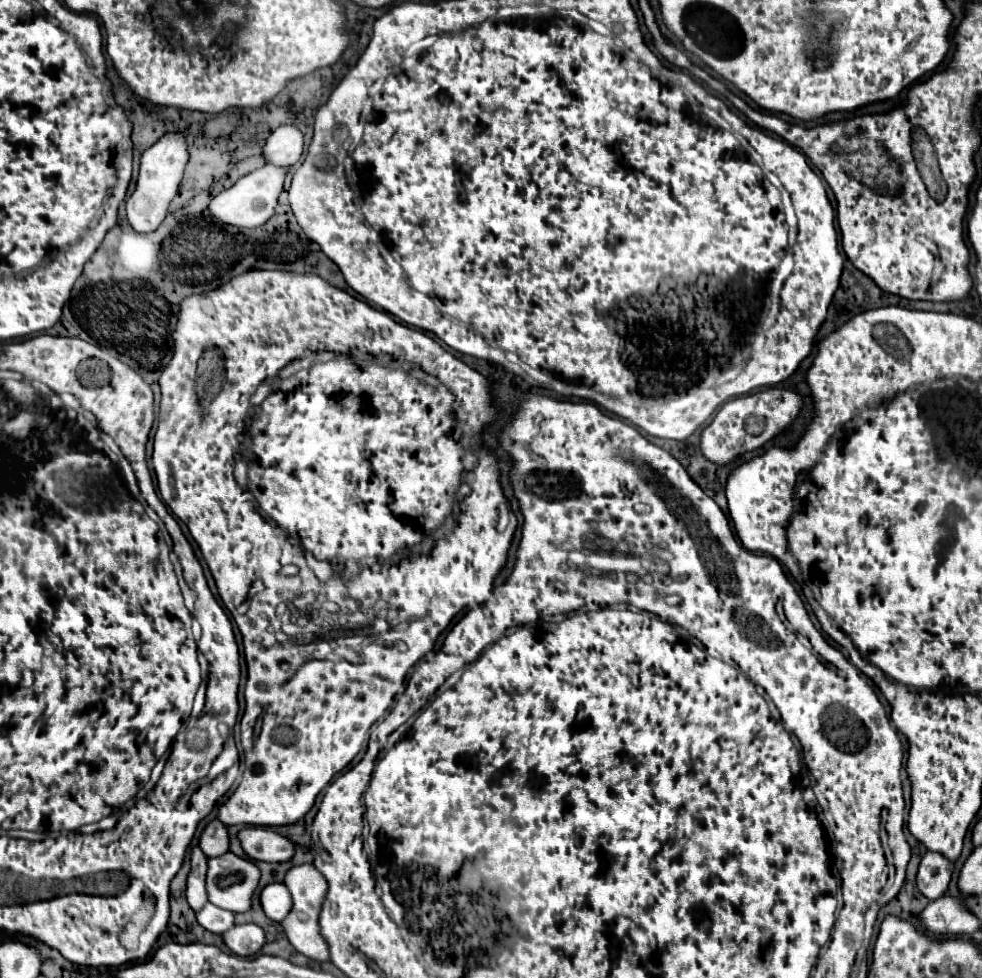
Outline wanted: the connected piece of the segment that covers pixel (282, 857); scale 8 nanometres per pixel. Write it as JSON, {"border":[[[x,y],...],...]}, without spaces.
{"border":[[[245,827],[237,833],[243,851],[253,861],[267,861],[267,863],[283,863],[289,861],[295,853],[293,843],[271,831],[269,827]]]}

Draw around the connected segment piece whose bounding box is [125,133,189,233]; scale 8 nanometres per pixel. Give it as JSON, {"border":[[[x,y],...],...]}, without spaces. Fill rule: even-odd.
{"border":[[[181,133],[163,135],[153,147],[145,149],[145,153],[141,157],[137,187],[125,203],[129,225],[135,231],[151,233],[163,223],[163,219],[167,215],[167,209],[169,209],[169,203],[177,193],[177,187],[179,187],[179,181],[183,177],[183,169],[187,165],[187,159],[189,159],[187,143],[185,143],[185,137]]]}

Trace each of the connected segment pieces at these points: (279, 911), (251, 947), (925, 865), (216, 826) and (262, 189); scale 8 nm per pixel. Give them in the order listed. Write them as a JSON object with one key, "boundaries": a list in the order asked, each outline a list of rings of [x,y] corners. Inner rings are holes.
{"boundaries":[[[[271,883],[267,885],[261,895],[259,895],[259,901],[261,901],[261,907],[265,911],[265,915],[273,921],[283,921],[285,919],[285,913],[289,911],[289,891],[285,889],[283,883]]],[[[245,923],[245,925],[233,925],[233,929],[225,931],[225,935],[221,935],[225,945],[235,953],[245,957],[245,953],[255,955],[263,943],[265,943],[265,933],[259,925],[253,923]]],[[[925,853],[917,871],[917,889],[929,899],[939,899],[953,877],[953,863],[939,853]]],[[[213,819],[207,823],[199,837],[199,847],[207,857],[219,857],[221,853],[229,851],[229,837],[227,837],[227,827],[221,825],[221,821]]],[[[263,165],[261,169],[255,169],[253,173],[239,179],[233,187],[223,189],[221,193],[217,193],[211,199],[211,203],[209,203],[211,215],[219,223],[233,225],[233,227],[243,227],[243,229],[253,229],[253,227],[263,225],[275,211],[279,193],[283,189],[285,173],[287,173],[287,169],[273,169],[273,165]]]]}

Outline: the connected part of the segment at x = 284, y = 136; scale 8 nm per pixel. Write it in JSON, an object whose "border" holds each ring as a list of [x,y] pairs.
{"border":[[[283,125],[273,131],[263,147],[265,163],[277,167],[291,167],[301,159],[303,153],[303,133],[295,125]]]}

